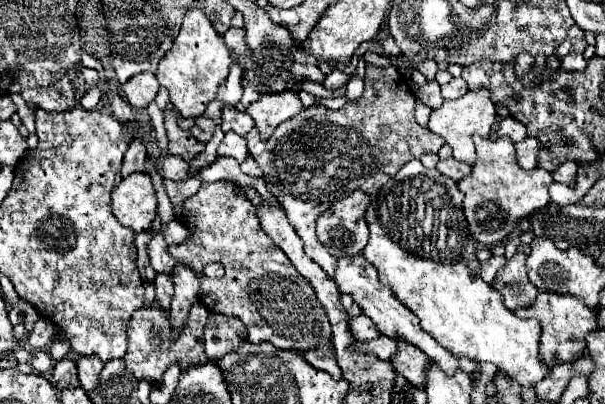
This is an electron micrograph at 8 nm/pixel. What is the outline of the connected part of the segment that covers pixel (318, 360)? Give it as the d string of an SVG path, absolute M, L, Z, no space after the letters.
M325 343L325 347L317 347L317 349L311 349L311 351L305 351L303 353L303 359L321 369L321 371L327 371L333 379L341 379L341 369L337 367L337 359L333 355L333 347L329 343Z

